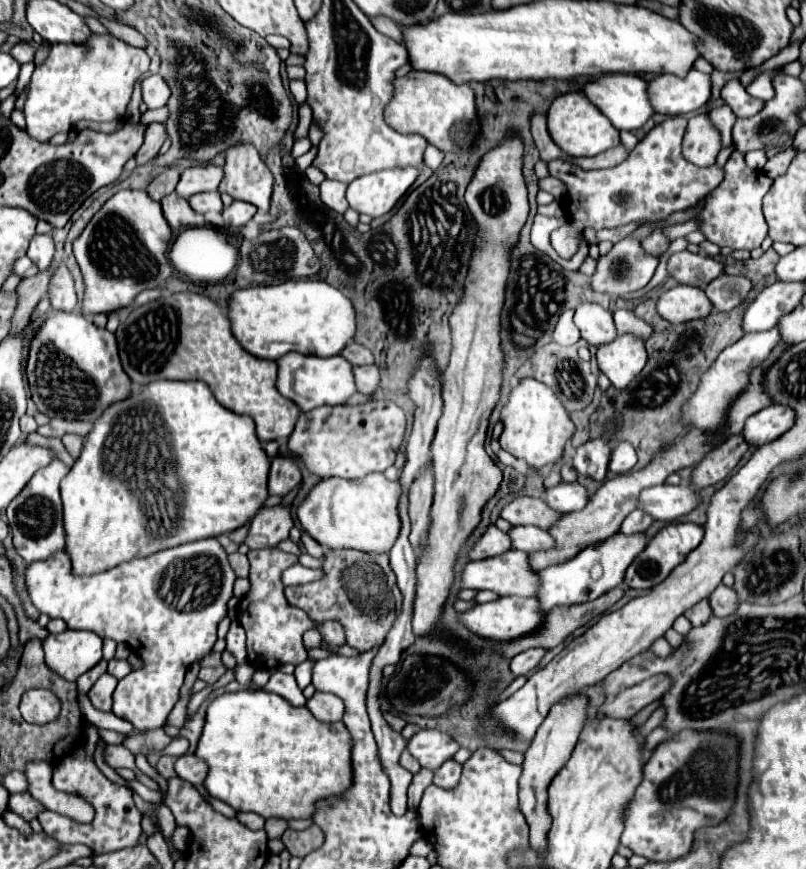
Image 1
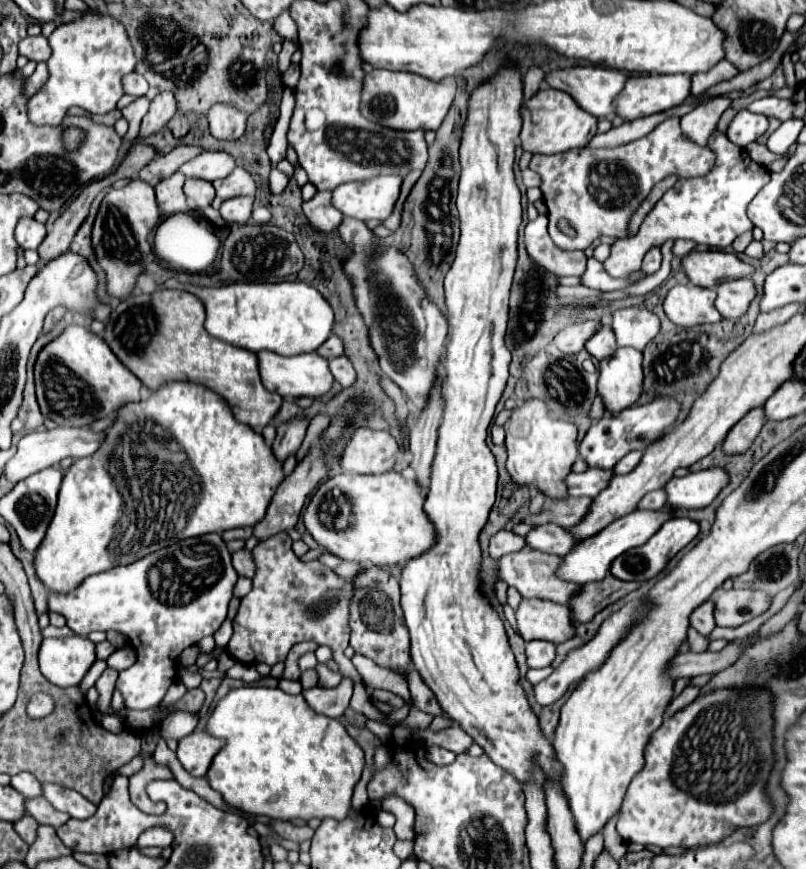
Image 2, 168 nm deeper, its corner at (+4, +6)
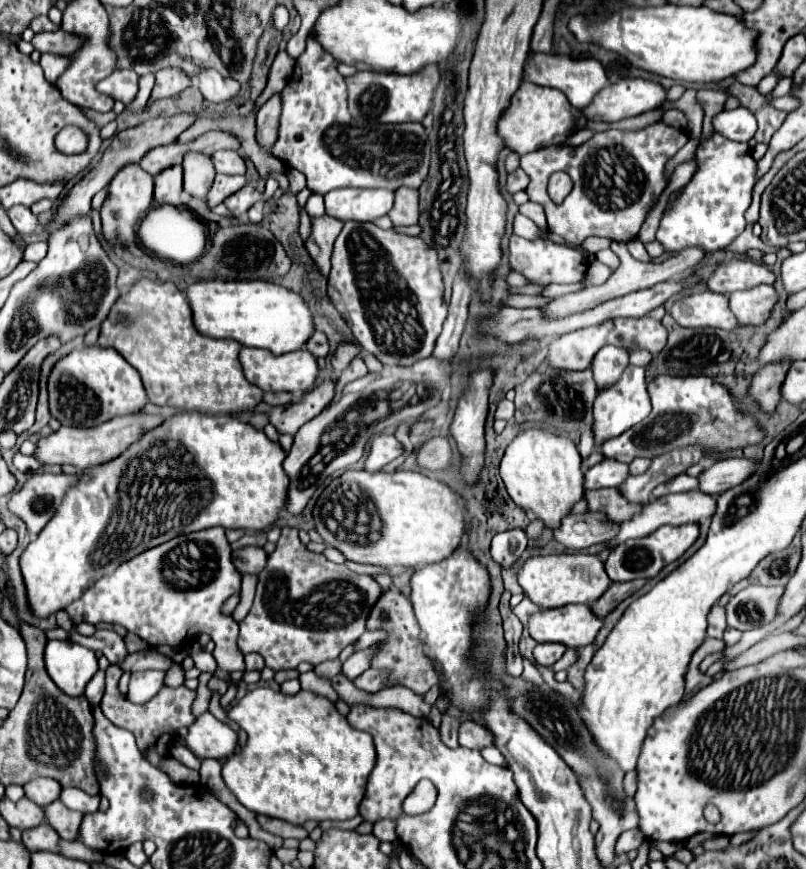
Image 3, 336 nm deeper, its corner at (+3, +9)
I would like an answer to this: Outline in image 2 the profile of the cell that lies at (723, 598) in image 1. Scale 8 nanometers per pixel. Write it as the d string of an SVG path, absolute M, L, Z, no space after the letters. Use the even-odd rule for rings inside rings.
M719 588L717 600L715 600L715 622L717 626L739 626L759 614L763 614L769 608L767 594L759 594L759 590L723 590Z

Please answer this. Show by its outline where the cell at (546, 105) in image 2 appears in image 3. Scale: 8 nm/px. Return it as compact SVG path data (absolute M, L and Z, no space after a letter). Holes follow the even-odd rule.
M522 81L520 89L510 99L510 105L500 115L496 131L504 141L504 147L518 155L526 155L550 145L560 145L574 131L576 117L580 117L580 111L568 103L562 91Z

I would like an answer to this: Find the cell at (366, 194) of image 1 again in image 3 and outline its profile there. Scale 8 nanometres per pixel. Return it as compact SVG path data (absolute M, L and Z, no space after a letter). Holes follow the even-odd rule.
M336 189L324 195L326 215L340 221L374 221L386 215L394 203L394 191L384 189Z

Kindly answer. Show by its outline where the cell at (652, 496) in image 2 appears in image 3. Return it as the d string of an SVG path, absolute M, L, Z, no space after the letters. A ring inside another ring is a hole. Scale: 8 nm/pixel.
M678 475L676 479L656 487L656 491L652 491L652 495L658 499L668 493L680 493L680 491L692 491L692 489L698 489L698 479L690 477L690 475Z

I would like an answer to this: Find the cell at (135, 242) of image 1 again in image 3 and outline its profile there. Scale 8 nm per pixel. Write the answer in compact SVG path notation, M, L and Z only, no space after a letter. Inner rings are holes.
M130 163L128 167L120 169L112 183L108 185L108 197L100 209L102 215L102 229L104 229L104 237L116 247L128 245L136 241L136 233L134 227L138 223L138 219L152 209L152 175L148 175L138 163Z

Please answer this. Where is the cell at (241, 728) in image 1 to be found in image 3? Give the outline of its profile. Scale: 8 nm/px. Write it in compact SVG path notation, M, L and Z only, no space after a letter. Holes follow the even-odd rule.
M260 687L230 707L228 717L248 733L248 743L240 753L232 755L222 765L222 777L228 789L246 809L294 825L304 825L310 819L344 821L358 815L358 805L364 797L366 781L376 763L376 751L372 735L350 727L346 717L336 711L330 699L312 691L300 691L298 695L288 697L268 687Z

